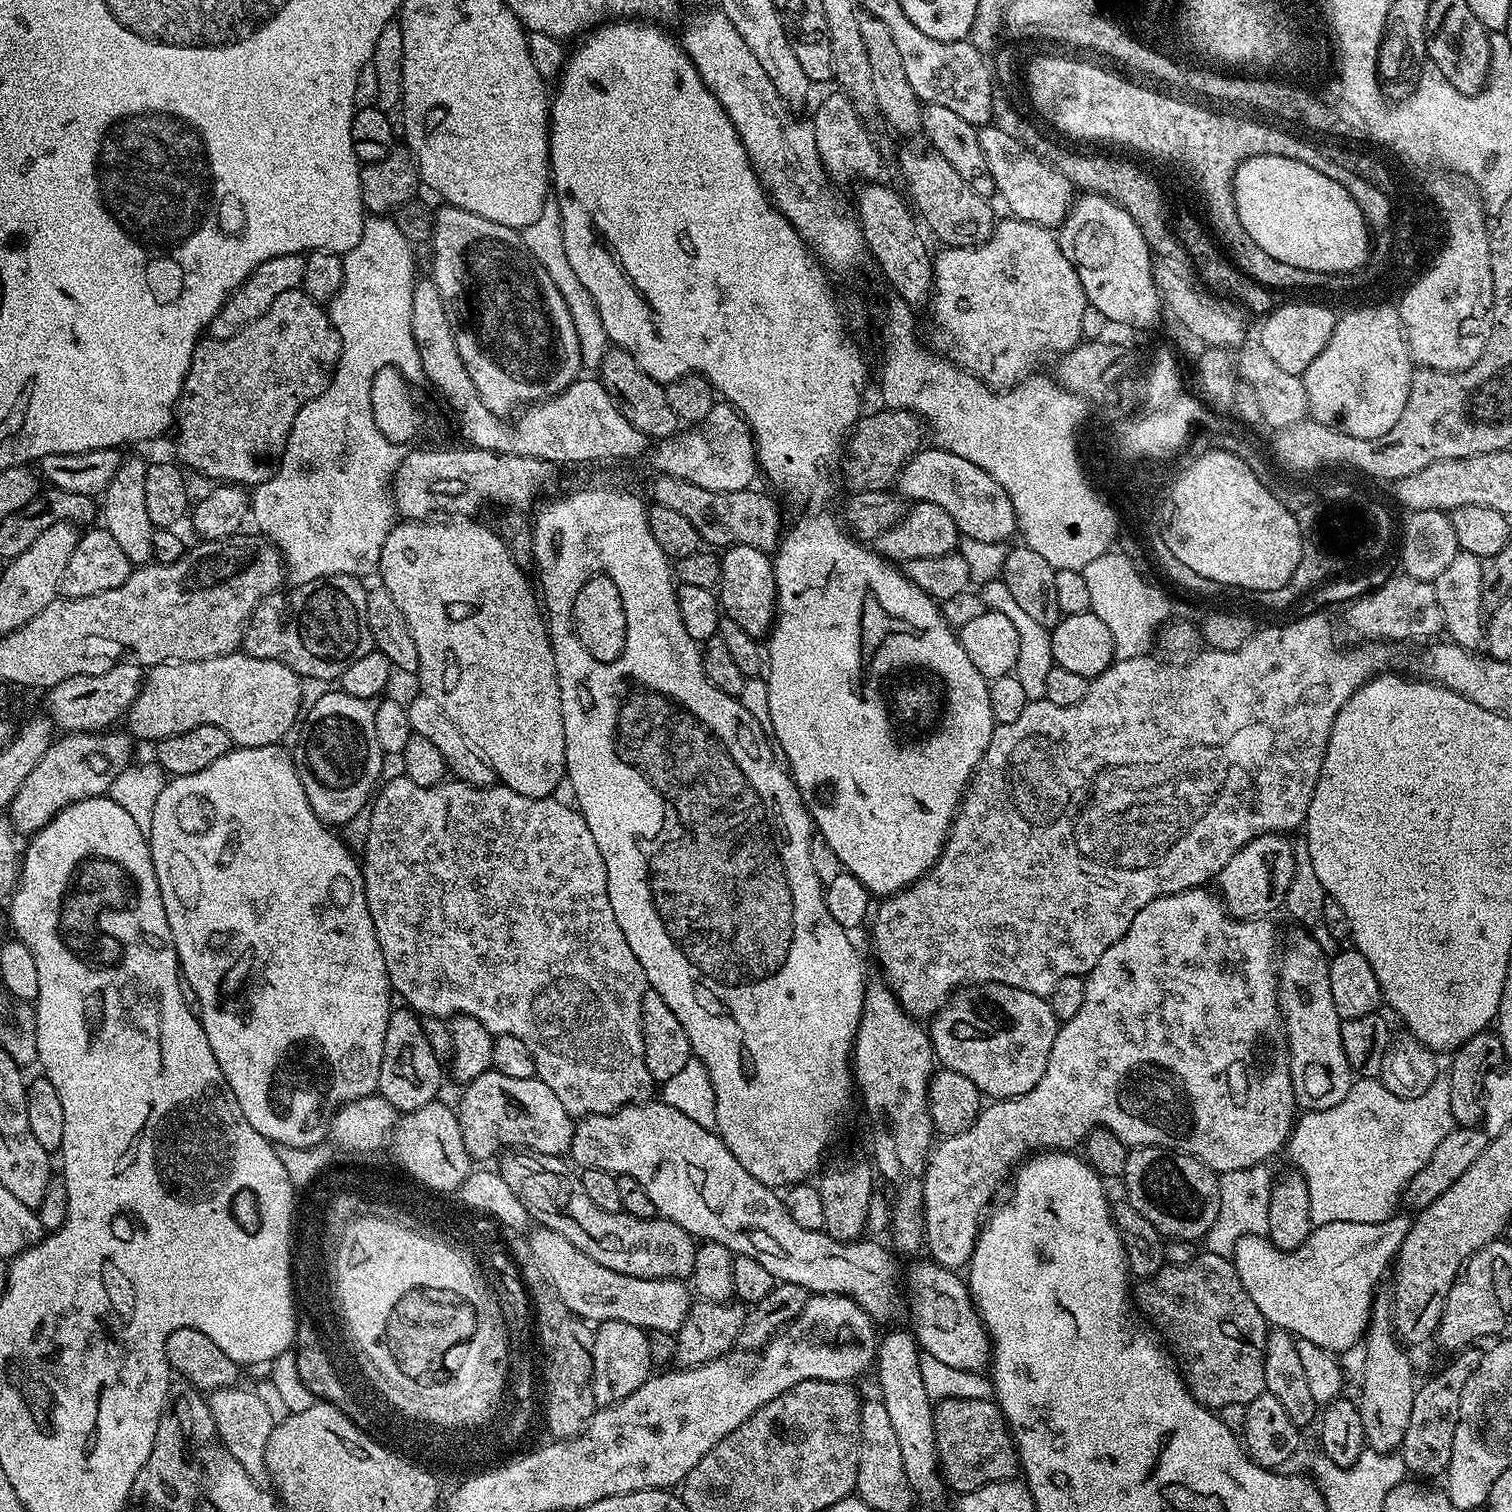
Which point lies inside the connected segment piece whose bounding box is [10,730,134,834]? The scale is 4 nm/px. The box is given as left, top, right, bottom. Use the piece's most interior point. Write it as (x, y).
(81, 765)

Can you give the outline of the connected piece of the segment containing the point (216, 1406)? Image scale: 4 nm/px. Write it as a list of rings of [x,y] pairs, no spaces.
[[[233,1386],[230,1388],[211,1389],[207,1397],[210,1414],[214,1418],[214,1432],[222,1443],[223,1451],[229,1452],[238,1462],[242,1462],[242,1470],[250,1474],[258,1482],[268,1476],[266,1470],[266,1442],[272,1433],[273,1420],[270,1411],[258,1398],[258,1394],[251,1387]]]

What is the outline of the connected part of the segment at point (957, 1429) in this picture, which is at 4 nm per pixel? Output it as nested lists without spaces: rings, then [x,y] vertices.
[[[950,1398],[934,1408],[934,1434],[945,1485],[956,1494],[973,1492],[995,1480],[1007,1480],[1018,1472],[1018,1453],[995,1399]]]

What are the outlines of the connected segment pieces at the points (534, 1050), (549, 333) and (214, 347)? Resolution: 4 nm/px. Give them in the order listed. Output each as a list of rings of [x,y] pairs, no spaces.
[[[396,774],[396,777],[388,785],[386,784],[375,793],[370,804],[370,811],[367,813],[367,816],[369,815],[368,837],[364,840],[362,871],[364,873],[366,902],[370,914],[374,918],[374,930],[378,934],[378,942],[382,946],[382,958],[386,958],[386,970],[392,983],[393,993],[399,999],[401,996],[404,999],[401,1001],[421,1017],[455,1018],[469,1016],[472,1019],[477,1019],[494,1037],[514,1034],[514,1038],[522,1038],[522,1042],[526,1042],[526,1046],[530,1046],[530,1054],[534,1054],[536,1076],[542,1082],[546,1082],[546,1086],[550,1086],[550,1090],[554,1090],[558,1102],[562,1102],[562,1106],[566,1106],[566,1110],[573,1118],[610,1114],[611,1112],[617,1112],[619,1108],[625,1108],[628,1104],[647,1101],[653,1095],[652,1087],[654,1087],[650,1070],[646,1070],[644,1039],[642,1038],[642,998],[644,993],[649,991],[648,979],[638,962],[638,958],[634,958],[634,950],[630,950],[630,942],[626,942],[626,934],[622,934],[622,926],[618,926],[618,918],[614,918],[614,906],[610,906],[610,894],[608,893],[606,862],[602,858],[602,850],[598,850],[598,842],[594,842],[594,834],[590,834],[590,826],[586,826],[586,818],[582,818],[580,811],[573,807],[571,803],[568,803],[569,805],[563,804],[562,801],[556,800],[557,798],[547,796],[530,798],[503,786],[475,788],[469,784],[464,784],[461,780],[452,778],[443,784],[435,784],[427,788],[426,786],[418,786],[415,782],[410,782],[410,778],[406,778],[403,774]]]
[[[440,206],[440,209],[438,207],[435,209],[432,217],[431,248],[432,272],[430,272],[430,278],[438,286],[438,294],[446,306],[446,314],[450,318],[456,349],[470,374],[470,382],[474,382],[474,390],[480,395],[482,402],[486,402],[488,410],[496,416],[511,417],[512,408],[519,409],[521,406],[549,400],[551,396],[564,392],[578,379],[582,372],[580,347],[578,346],[578,334],[574,331],[574,320],[570,318],[570,310],[566,310],[566,302],[562,302],[562,294],[558,290],[558,286],[554,286],[554,282],[551,281],[550,274],[546,274],[542,262],[538,262],[538,258],[534,258],[534,254],[530,254],[530,250],[526,250],[526,242],[522,242],[517,229],[498,226],[498,222],[490,222],[490,218],[470,214],[461,208]]]
[[[300,288],[278,294],[270,310],[266,310],[258,322],[250,322],[250,326],[238,330],[234,338],[201,339],[192,351],[190,370],[184,379],[174,413],[179,463],[185,469],[193,468],[209,476],[212,482],[241,486],[266,482],[280,465],[290,438],[290,426],[294,426],[298,410],[330,386],[339,361],[340,336],[328,317],[325,305],[307,296]]]

